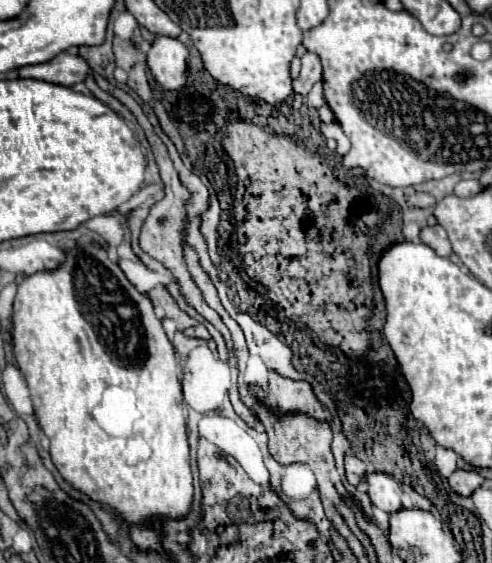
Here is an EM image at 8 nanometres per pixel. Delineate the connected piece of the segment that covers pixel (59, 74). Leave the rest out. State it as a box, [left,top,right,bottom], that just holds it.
[17,52,89,86]

